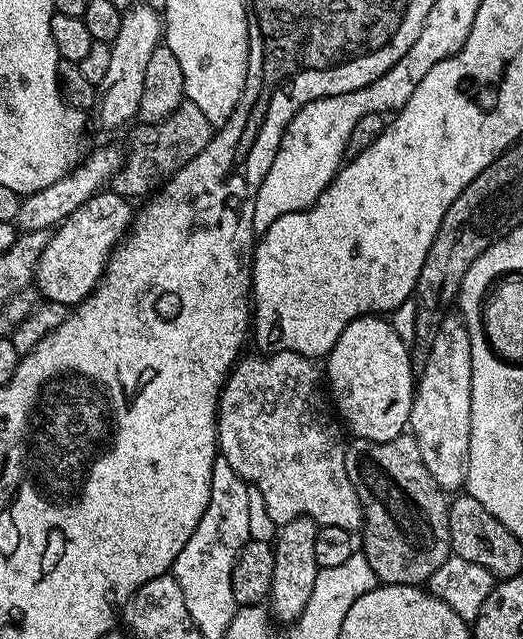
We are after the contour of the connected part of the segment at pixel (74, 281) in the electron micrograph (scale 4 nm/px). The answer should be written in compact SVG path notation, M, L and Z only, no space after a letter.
M111 191L95 193L78 211L70 211L66 219L51 230L46 247L36 264L34 284L43 300L75 307L85 301L104 276L112 250L124 239L132 225L134 205L129 198Z

